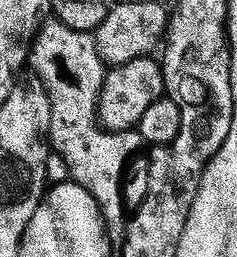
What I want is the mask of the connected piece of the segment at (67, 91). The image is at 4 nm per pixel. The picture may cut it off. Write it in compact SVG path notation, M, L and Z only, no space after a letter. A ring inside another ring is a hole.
M58 17L48 19L41 24L34 37L29 62L32 67L34 63L35 73L40 75L42 85L50 94L50 139L57 154L59 151L70 165L73 182L87 187L96 197L106 219L107 230L113 236L123 236L128 211L126 215L122 178L126 175L130 158L144 147L143 137L136 129L107 131L100 122L98 99L102 96L108 67L98 55L98 43L93 34L69 28Z

